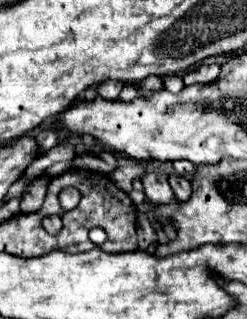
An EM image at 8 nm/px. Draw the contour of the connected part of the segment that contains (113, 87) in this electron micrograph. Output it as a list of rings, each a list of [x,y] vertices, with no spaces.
[[[107,80],[107,82],[103,82],[103,84],[97,86],[97,94],[99,94],[101,98],[105,98],[105,100],[117,100],[121,88],[123,88],[121,82],[117,82],[117,80],[115,80],[115,82],[113,82],[113,80]]]

